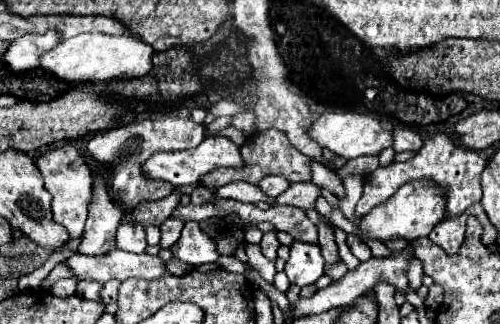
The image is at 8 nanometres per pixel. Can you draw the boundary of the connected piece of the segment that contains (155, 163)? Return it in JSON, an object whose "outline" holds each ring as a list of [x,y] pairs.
{"outline":[[[206,136],[202,140],[200,146],[196,146],[194,150],[180,150],[180,152],[158,152],[154,154],[144,166],[142,170],[154,178],[154,180],[166,180],[174,186],[192,186],[198,184],[198,180],[208,174],[214,168],[242,168],[246,166],[246,162],[242,162],[242,154],[240,154],[240,146],[236,146],[230,138],[226,136]]]}

